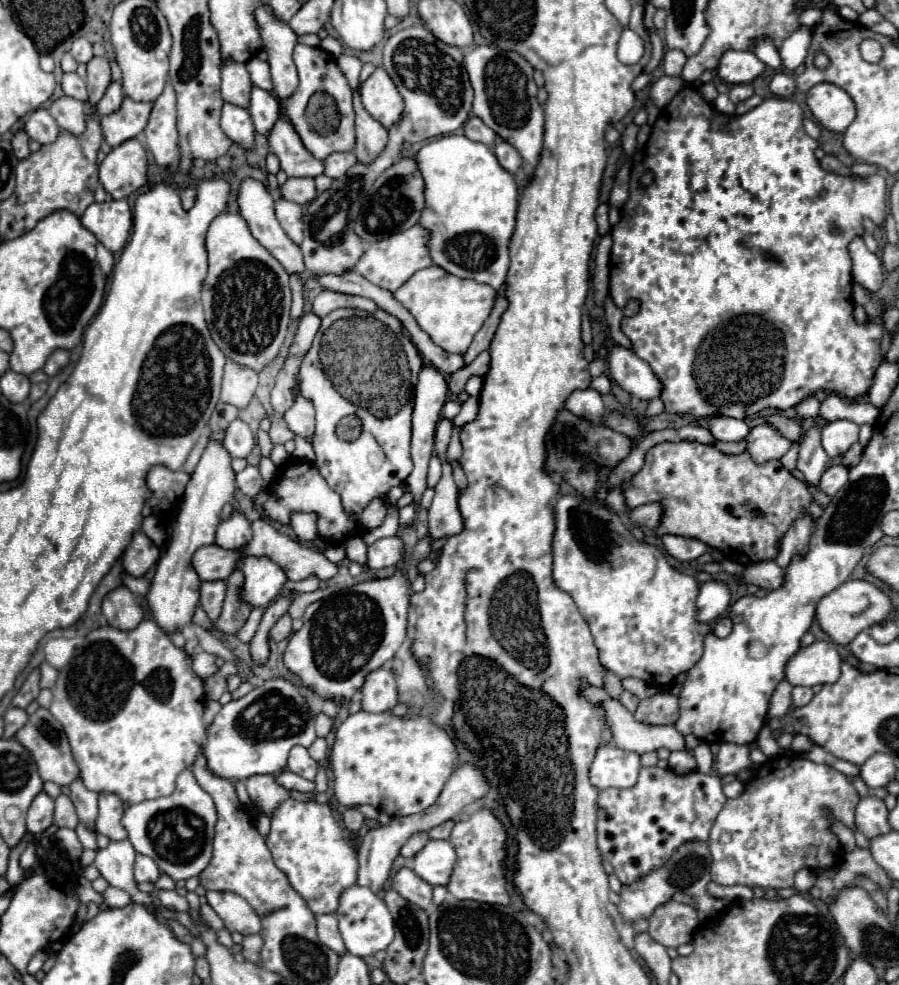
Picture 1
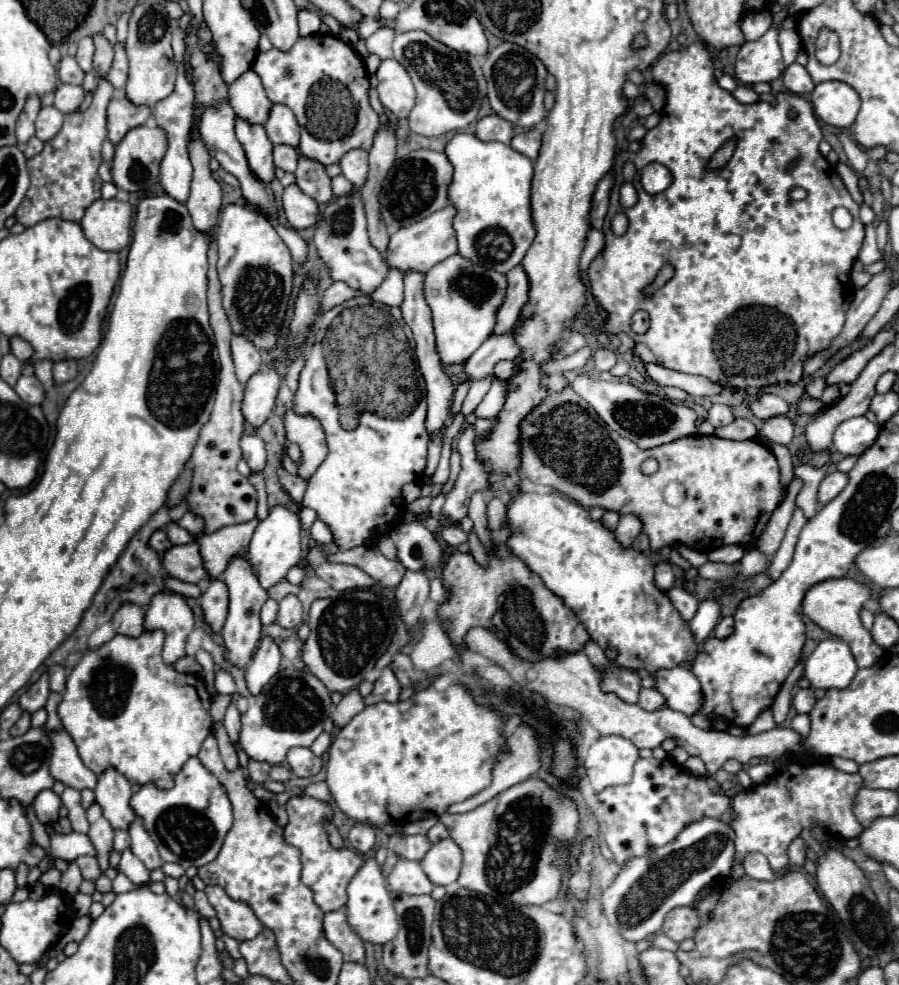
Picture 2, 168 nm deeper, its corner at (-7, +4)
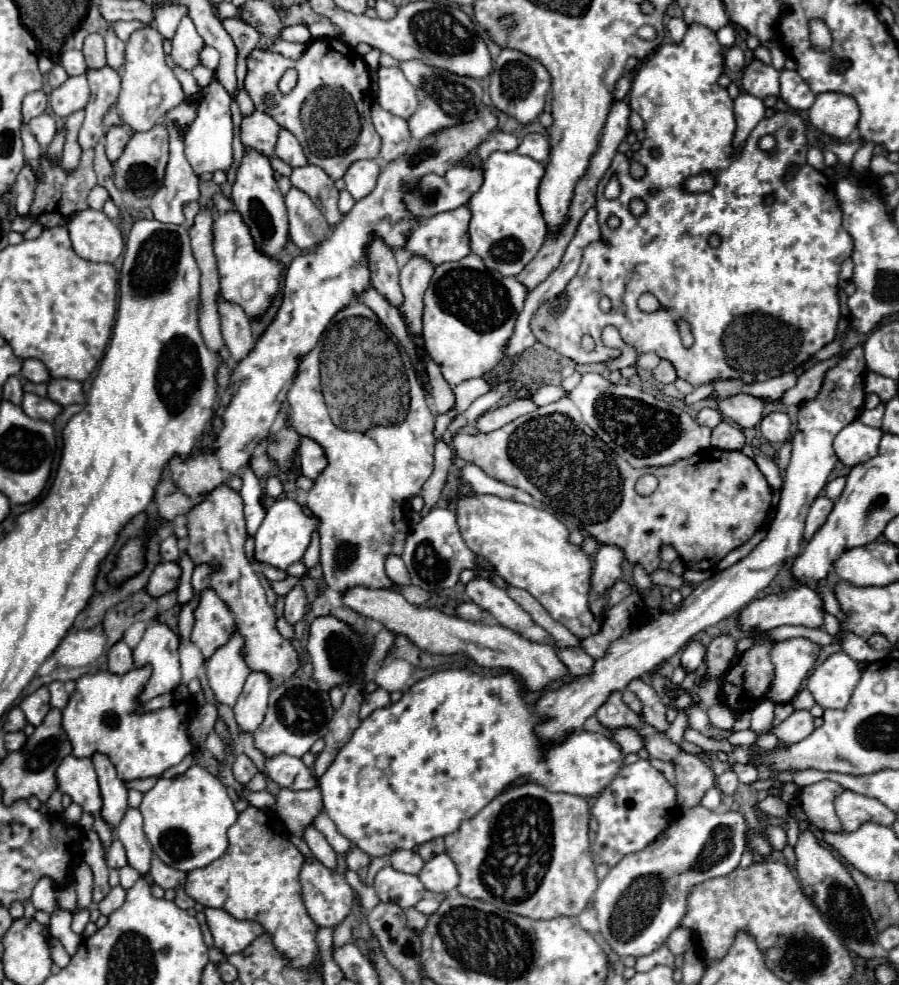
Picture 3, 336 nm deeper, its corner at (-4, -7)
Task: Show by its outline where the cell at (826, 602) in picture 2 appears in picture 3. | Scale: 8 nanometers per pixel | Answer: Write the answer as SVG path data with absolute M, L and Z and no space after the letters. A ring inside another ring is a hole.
M796 586L792 590L786 590L780 596L766 596L762 600L754 600L746 608L742 608L740 628L742 630L750 630L750 628L772 630L772 628L778 628L778 626L784 626L784 624L824 628L824 614L826 614L824 612L824 602L822 602L818 590L812 588L812 586Z

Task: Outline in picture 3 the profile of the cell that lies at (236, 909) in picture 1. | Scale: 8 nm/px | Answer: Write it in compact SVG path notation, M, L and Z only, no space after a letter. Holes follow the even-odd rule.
M204 908L204 914L214 938L214 946L226 956L242 952L252 944L254 938L264 934L264 928L260 924L250 920L236 920L224 910Z

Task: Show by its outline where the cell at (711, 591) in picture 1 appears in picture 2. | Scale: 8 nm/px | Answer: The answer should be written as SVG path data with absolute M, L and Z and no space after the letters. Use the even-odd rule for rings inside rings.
M705 599L699 605L695 617L689 623L689 629L691 629L693 637L695 637L695 643L703 643L713 633L715 625L719 621L719 615L721 615L721 607L719 607L717 601Z

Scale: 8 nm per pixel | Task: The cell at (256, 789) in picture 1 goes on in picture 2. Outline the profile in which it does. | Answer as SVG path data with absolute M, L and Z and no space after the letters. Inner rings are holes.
M249 759L249 765L247 765L247 771L249 771L249 777L257 783L269 779L269 769L271 765L265 763L265 761L255 761L255 759Z

